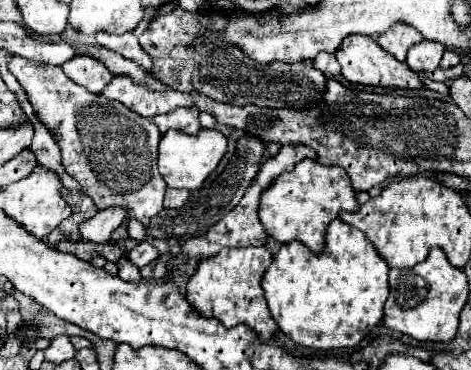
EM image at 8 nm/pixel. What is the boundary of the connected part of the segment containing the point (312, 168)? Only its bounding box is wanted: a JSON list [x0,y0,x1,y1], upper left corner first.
[259,160,359,254]

